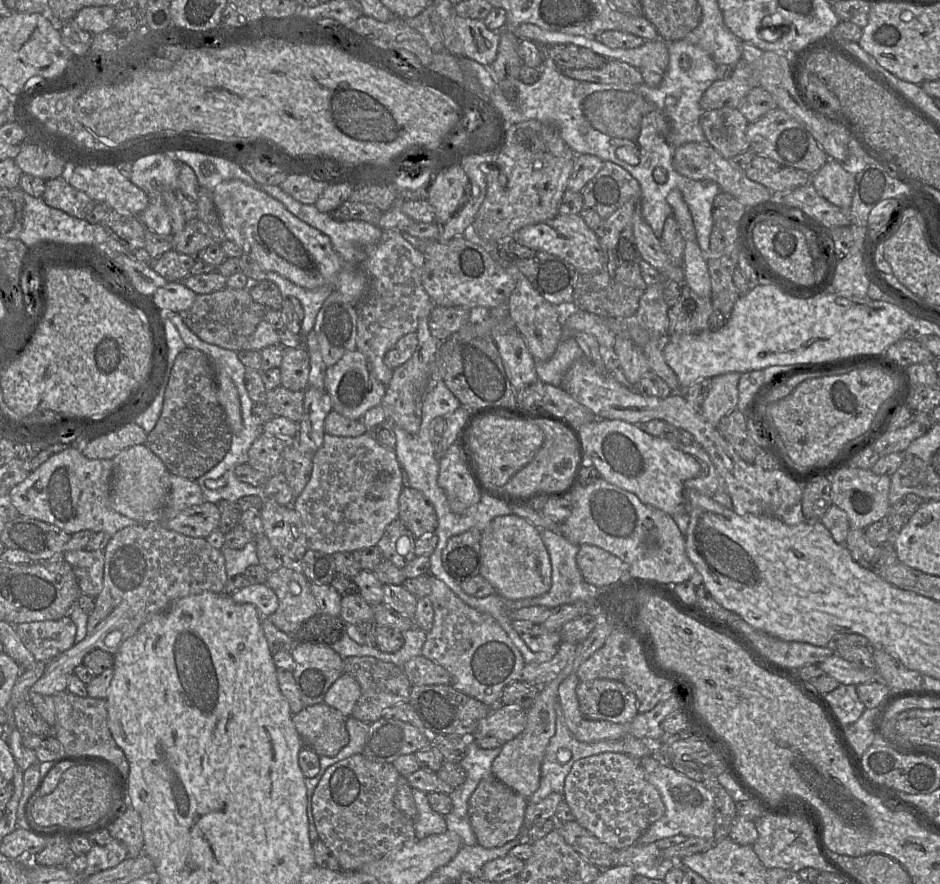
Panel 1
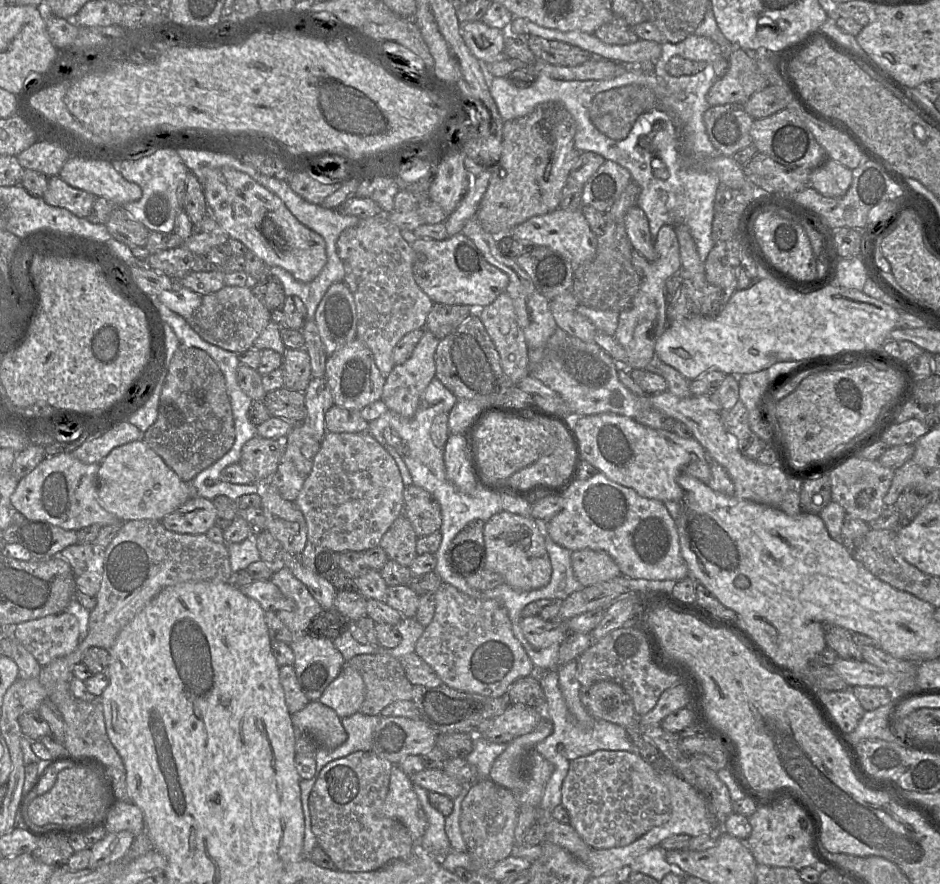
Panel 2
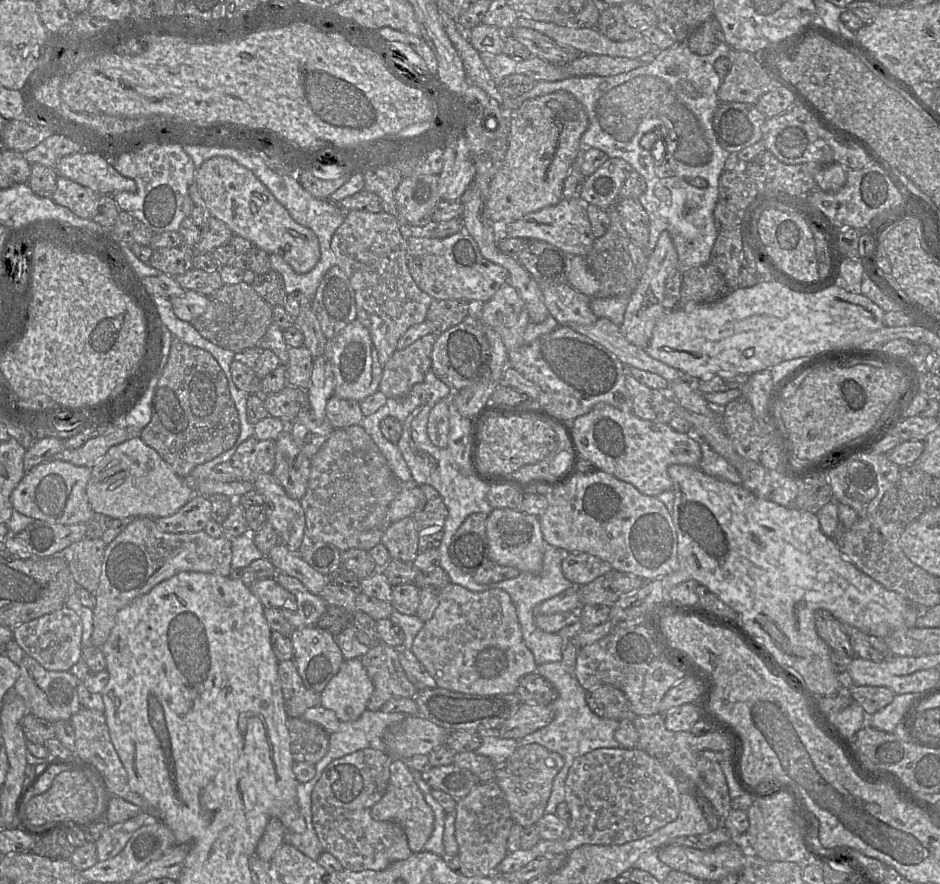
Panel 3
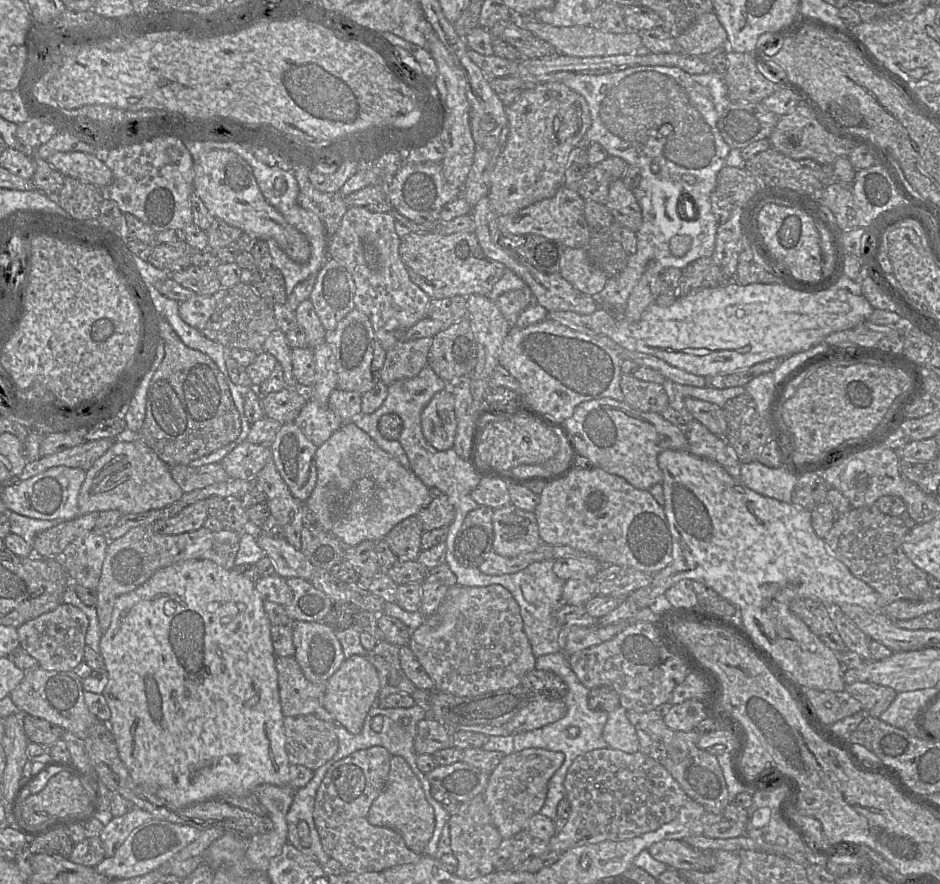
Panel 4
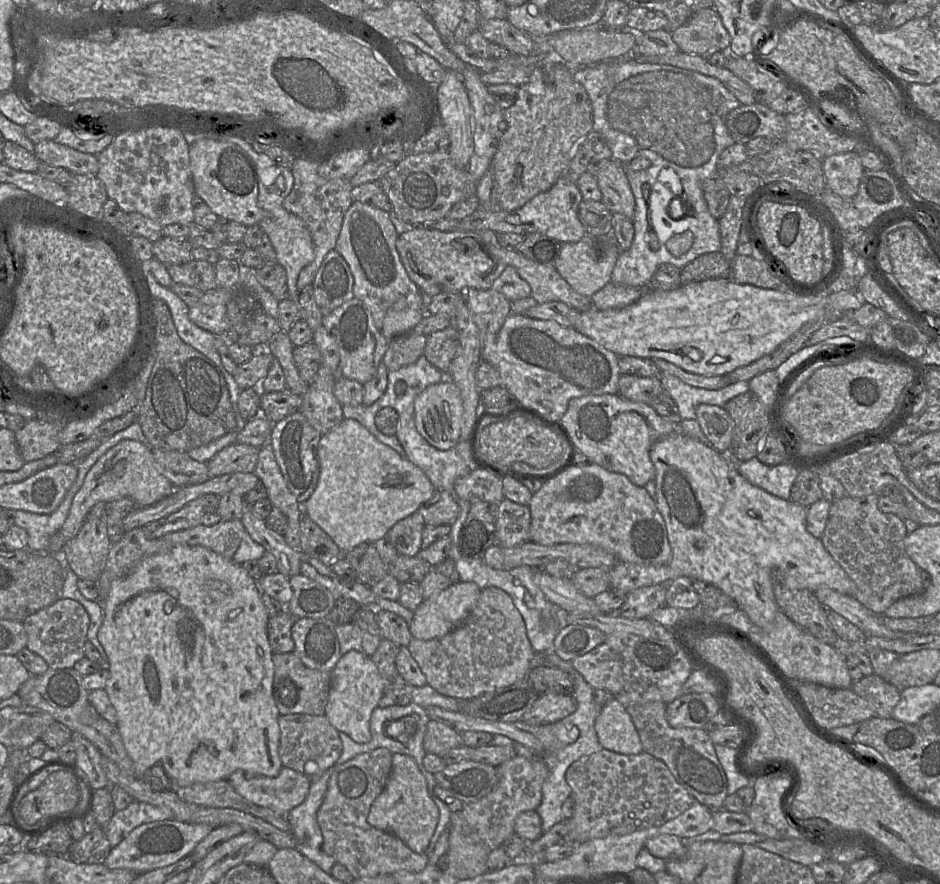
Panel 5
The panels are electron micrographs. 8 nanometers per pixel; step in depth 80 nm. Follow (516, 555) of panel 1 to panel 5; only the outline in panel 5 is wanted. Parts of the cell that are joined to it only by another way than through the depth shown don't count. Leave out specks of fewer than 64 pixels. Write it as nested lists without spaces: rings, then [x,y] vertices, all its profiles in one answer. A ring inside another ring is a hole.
[[[504,498],[499,503],[496,522],[496,543],[505,548],[529,541],[530,509]]]

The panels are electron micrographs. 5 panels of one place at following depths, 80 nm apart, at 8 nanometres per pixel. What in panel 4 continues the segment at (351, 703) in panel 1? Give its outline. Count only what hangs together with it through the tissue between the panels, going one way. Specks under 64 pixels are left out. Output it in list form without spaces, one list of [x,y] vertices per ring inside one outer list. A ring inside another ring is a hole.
[[[352,655],[346,658],[339,669],[326,682],[323,707],[352,734],[359,734],[370,708],[377,703],[380,689],[378,673],[365,656]]]

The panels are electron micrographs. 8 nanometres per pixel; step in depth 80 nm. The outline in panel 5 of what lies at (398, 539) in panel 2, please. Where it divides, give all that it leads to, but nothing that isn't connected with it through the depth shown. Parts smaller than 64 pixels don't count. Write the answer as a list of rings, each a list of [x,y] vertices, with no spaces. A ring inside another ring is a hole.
[[[416,511],[397,522],[389,530],[387,537],[400,555],[417,556],[422,551],[422,532],[425,526],[423,516]]]

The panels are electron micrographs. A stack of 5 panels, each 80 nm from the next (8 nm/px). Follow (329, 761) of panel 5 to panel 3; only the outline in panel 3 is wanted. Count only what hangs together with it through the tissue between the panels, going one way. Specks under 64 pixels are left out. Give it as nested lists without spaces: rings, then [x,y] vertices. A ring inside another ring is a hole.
[[[288,717],[290,749],[294,761],[318,763],[327,753],[329,734],[319,725],[303,718]]]

